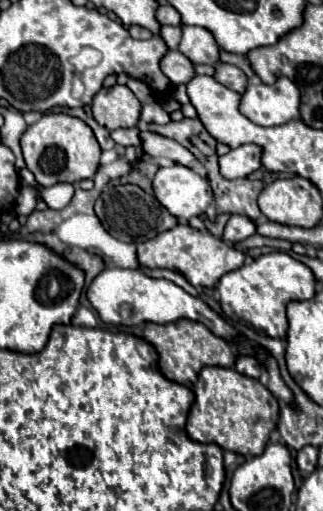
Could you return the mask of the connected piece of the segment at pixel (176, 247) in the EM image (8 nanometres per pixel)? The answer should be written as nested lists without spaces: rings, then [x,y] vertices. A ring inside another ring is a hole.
[[[177,224],[171,230],[157,234],[151,240],[145,240],[137,246],[137,260],[145,268],[167,268],[181,272],[195,288],[213,288],[219,278],[231,270],[237,270],[245,262],[245,254],[231,244],[223,242],[209,232],[201,232],[191,228],[189,224]]]

